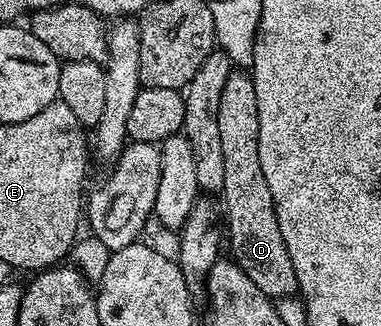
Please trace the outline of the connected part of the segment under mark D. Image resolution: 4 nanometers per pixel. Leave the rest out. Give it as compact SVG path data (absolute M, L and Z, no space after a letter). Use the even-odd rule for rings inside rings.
M231 72L230 78L226 83L224 83L224 91L220 95L220 115L218 116L218 122L220 123L220 147L224 151L224 187L222 188L220 197L221 200L226 200L226 209L224 205L224 225L228 230L228 249L231 249L231 251L234 252L231 253L232 259L242 268L244 275L248 275L248 279L252 279L252 283L256 283L256 287L260 287L260 291L264 291L266 297L271 299L281 299L298 293L296 271L292 267L292 259L288 259L288 247L284 247L284 235L280 235L280 227L278 226L278 220L276 219L272 191L268 191L268 179L264 179L264 171L260 171L260 151L258 150L258 108L256 107L256 91L254 90L254 82L249 76L247 76L247 74L245 77L242 73L245 72Z

